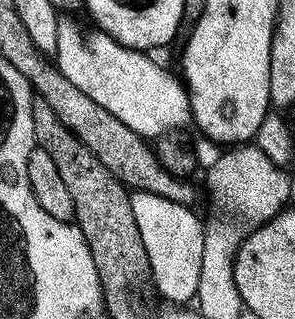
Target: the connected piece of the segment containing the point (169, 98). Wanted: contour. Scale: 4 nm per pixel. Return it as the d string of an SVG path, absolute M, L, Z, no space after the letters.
M61 18L58 25L58 45L54 52L55 66L82 93L86 93L102 109L114 113L122 125L145 137L180 131L192 123L192 106L188 104L185 84L164 67L159 67L151 54L124 47L106 32L92 29L88 36L80 32L75 18Z

